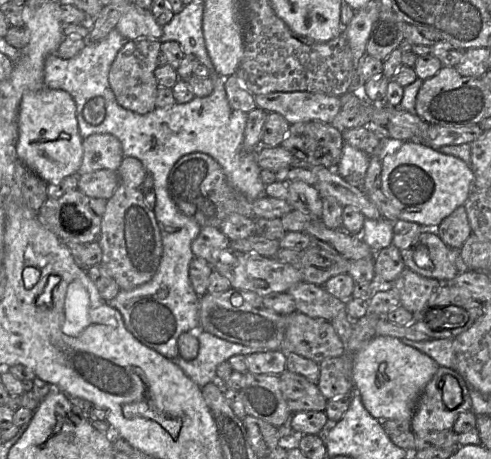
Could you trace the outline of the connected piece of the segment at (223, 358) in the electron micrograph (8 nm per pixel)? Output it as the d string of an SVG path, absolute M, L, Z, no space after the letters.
M197 330L199 352L195 359L185 360L180 355L173 361L200 388L216 380L216 369L234 355L247 356L265 350L229 342L203 330Z

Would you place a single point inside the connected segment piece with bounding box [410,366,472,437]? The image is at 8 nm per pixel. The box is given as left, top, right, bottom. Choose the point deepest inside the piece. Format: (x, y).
(431, 415)

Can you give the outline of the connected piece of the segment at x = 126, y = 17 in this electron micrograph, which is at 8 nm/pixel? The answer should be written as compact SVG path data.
M132 5L120 17L116 29L129 40L159 39L163 27L157 23L150 10L145 10Z

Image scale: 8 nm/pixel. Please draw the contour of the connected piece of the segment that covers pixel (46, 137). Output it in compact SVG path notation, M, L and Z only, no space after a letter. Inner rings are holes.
M43 87L24 93L18 113L17 156L47 184L59 184L67 176L77 174L83 158L83 140L78 127L76 103L68 92Z

